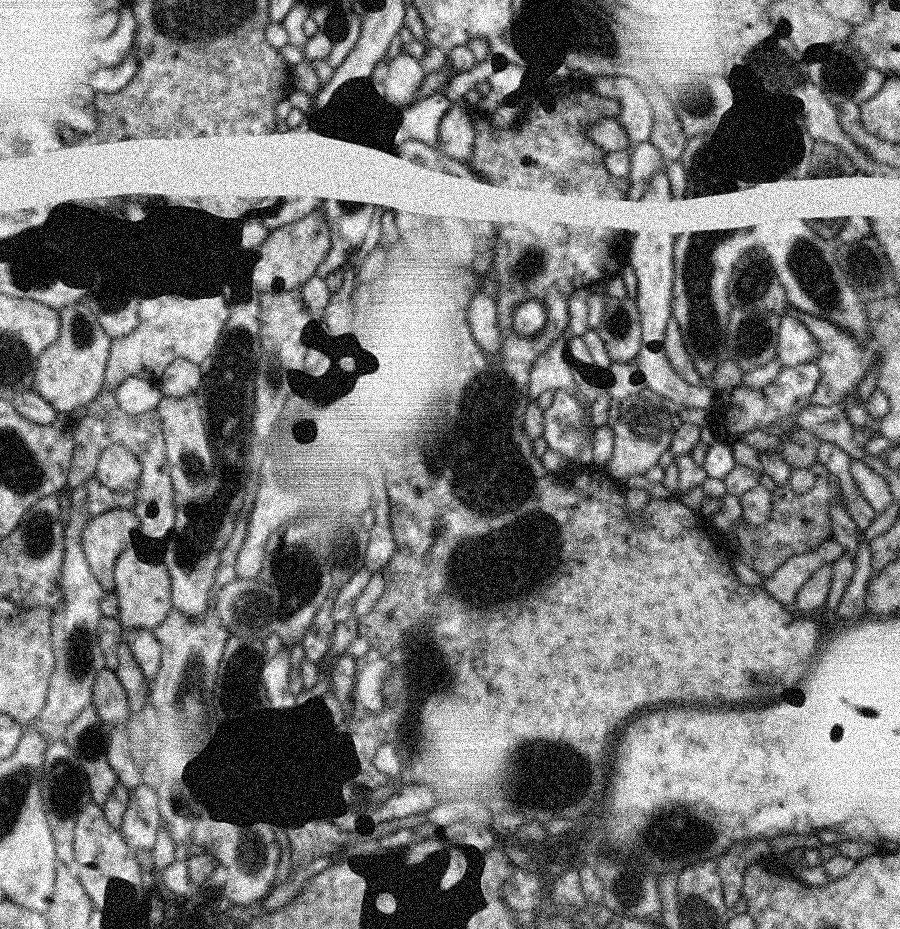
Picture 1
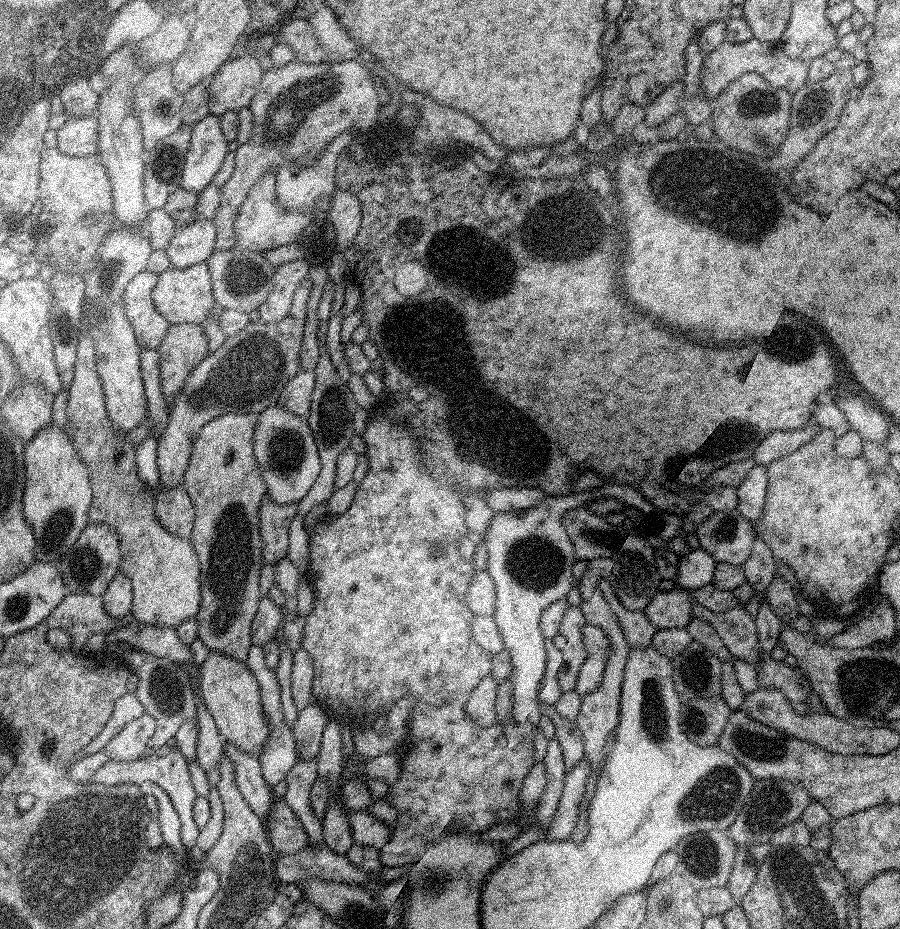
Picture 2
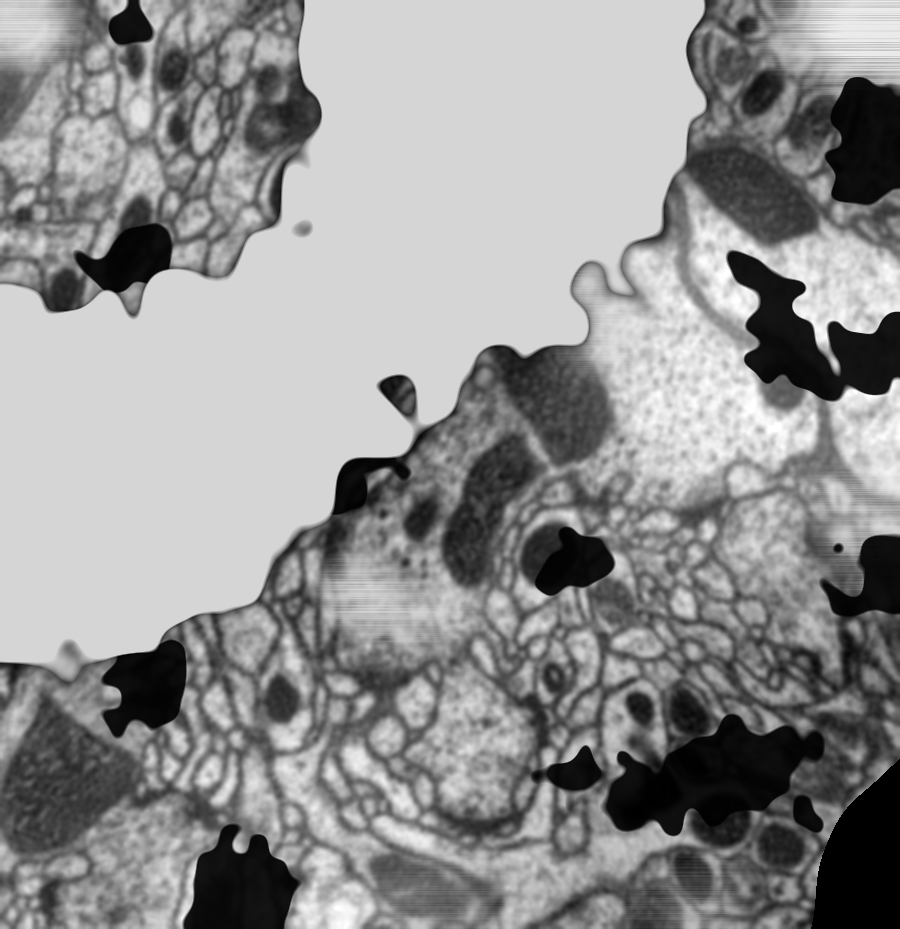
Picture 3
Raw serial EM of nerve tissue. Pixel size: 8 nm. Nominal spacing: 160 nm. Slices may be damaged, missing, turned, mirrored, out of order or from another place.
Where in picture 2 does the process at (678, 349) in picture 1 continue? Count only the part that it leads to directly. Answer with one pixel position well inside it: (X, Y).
(638, 630)

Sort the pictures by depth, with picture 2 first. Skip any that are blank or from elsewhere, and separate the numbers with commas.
2, 3, 1

